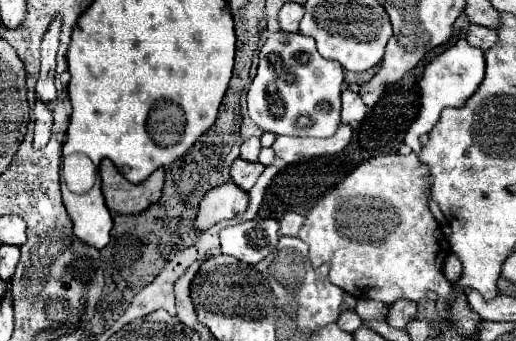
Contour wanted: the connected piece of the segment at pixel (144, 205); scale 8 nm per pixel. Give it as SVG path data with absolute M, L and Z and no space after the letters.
M104 159L100 163L100 177L106 207L112 213L142 213L162 195L164 169L154 171L148 179L134 185L110 163L110 159Z

